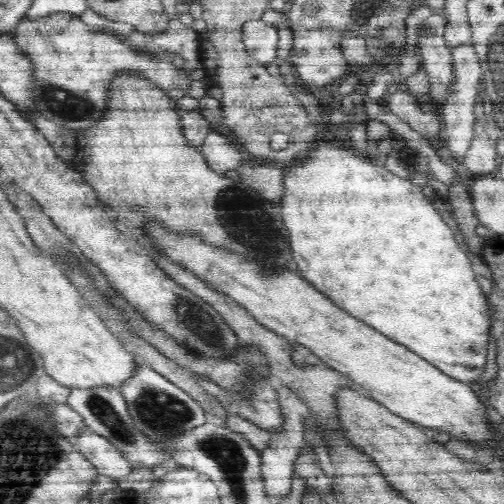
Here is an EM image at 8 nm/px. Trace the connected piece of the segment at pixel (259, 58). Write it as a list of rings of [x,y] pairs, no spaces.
[[[262,20],[244,22],[241,28],[243,43],[251,59],[260,64],[274,63],[277,57],[277,28]]]

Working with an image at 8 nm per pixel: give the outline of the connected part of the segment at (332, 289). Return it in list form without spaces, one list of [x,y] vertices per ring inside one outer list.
[[[330,144],[318,146],[310,158],[288,170],[284,178],[284,196],[280,200],[280,214],[284,226],[290,234],[290,244],[292,244],[292,256],[298,264],[298,272],[302,278],[306,278],[312,286],[316,287],[322,294],[326,294],[336,306],[346,311],[346,313],[359,319],[372,329],[378,330],[384,336],[395,341],[397,344],[404,346],[412,353],[418,354],[425,361],[433,364],[444,372],[447,376],[454,378],[462,383],[479,384],[480,376],[484,374],[486,366],[486,356],[488,356],[489,331],[491,328],[491,310],[489,310],[486,295],[476,281],[478,276],[472,270],[472,264],[466,252],[458,245],[454,239],[454,232],[446,225],[438,210],[430,206],[430,201],[424,198],[422,188],[416,186],[410,180],[404,180],[384,168],[372,166],[366,158],[360,158],[354,154],[354,149],[336,148]]]

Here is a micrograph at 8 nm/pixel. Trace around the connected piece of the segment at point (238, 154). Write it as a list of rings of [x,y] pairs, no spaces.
[[[210,132],[204,140],[201,153],[207,159],[207,165],[216,174],[225,175],[228,170],[237,170],[240,164],[245,160],[245,154],[238,150],[234,144],[228,144],[228,138],[216,132]]]

